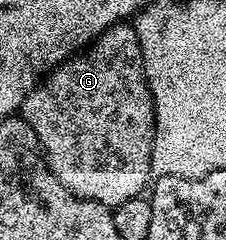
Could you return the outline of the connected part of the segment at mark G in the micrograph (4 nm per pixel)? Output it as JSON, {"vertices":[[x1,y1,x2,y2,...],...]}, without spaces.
{"vertices":[[129,21,116,23,115,26,108,28,96,41,91,42,89,46,75,54,74,57,68,58,65,62,61,62,59,66,54,67,35,86,34,91,26,97,20,111,20,117,30,125,32,132,36,132,36,140,43,158,46,159,48,169,54,173,56,180,60,180,60,184,64,184,64,188,68,188,68,192,72,192,77,198,87,198,93,202,99,202,113,208,124,204,124,200,139,197,147,189,148,183,152,178,150,161,152,160,152,144,154,143,154,101,144,76,142,57,140,56,140,40]]}

